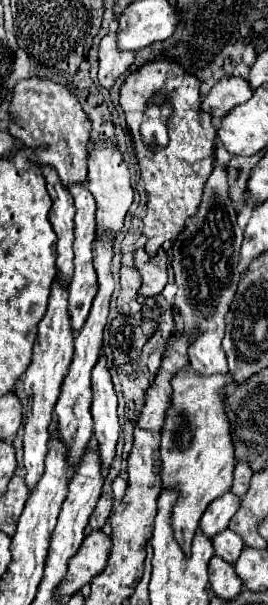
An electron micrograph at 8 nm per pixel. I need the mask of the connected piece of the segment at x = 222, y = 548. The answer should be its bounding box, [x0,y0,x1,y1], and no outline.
[214,530,244,564]

